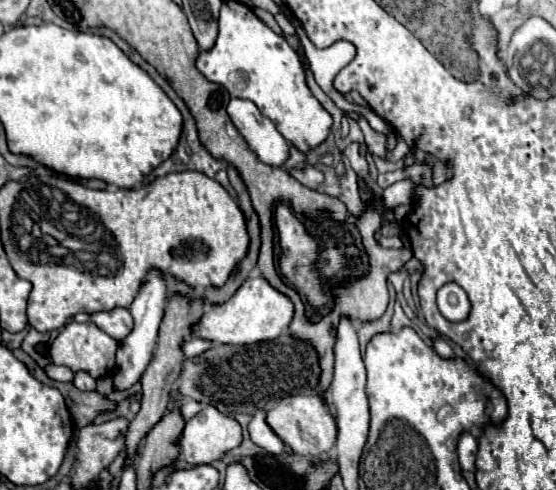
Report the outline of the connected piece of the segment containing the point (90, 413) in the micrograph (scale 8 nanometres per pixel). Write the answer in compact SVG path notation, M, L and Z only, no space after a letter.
M31 365L31 373L41 379L45 385L49 387L57 387L61 391L61 395L65 397L65 403L71 411L71 417L75 419L75 425L77 427L85 427L89 425L99 413L105 413L105 411L113 411L117 407L117 403L109 401L105 395L97 393L97 391L91 391L91 393L85 393L85 391L79 391L73 383L59 383L59 381L53 381L45 375L45 371L37 365Z

